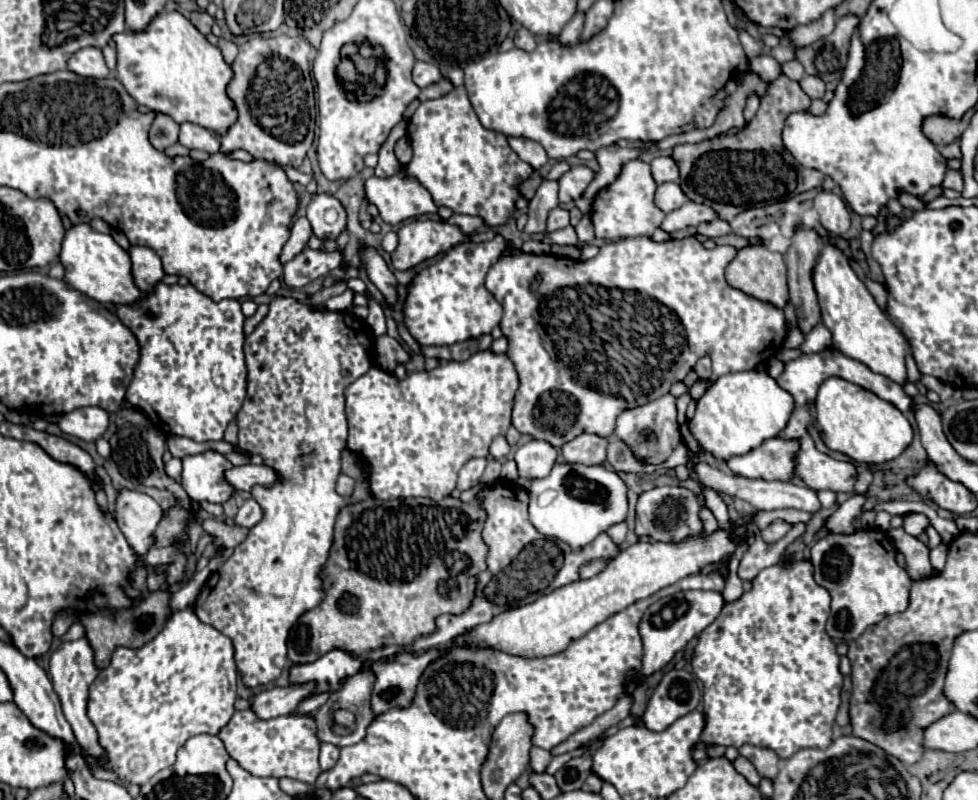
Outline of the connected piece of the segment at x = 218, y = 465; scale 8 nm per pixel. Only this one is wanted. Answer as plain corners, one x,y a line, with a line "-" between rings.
215,450
185,456
181,484
197,502
207,500
213,504
225,504
235,494
235,488
225,480
225,472
231,468
233,464

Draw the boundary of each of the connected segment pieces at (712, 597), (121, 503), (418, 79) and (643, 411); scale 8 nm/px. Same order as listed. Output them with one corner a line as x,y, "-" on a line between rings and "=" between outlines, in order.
689,590
689,592
679,592
667,598
661,598
659,602
651,604
647,608
647,612
643,614
641,622
639,622
639,634
643,640
643,658
641,658
641,670
637,670
637,674
625,682
623,694
633,696
635,688
643,682
643,678
663,670
677,652
685,650
687,642
697,636
699,632
703,632
721,612
723,608
723,598
719,592
707,592
707,590
=
123,488
115,498
115,520
137,554
145,554
153,542
153,532
163,508
147,494
=
415,62
411,74
413,74
413,82
419,88
425,88
425,86
429,86
429,84
433,84
433,82
437,82
441,78
439,68
435,64
431,64
431,62
=
665,394
663,398
657,398
645,406
637,406
633,410
625,410
619,418
617,418
617,438
621,442
625,442
633,454
639,460
645,460
649,464
661,464
665,462
671,452
673,452
673,440
669,442
669,432
673,430
673,426
677,426
677,408
675,408
675,398
671,394

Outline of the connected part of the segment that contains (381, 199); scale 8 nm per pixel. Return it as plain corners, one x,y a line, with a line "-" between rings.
399,168
389,178
371,176
365,182
365,194
379,208
381,218
393,226
415,216
437,212
431,194
405,168

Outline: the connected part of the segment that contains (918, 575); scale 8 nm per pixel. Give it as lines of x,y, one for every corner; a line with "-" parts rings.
904,528
889,530
893,546
905,554
907,560
907,574
911,580
921,580
931,576
933,568
929,562
929,548
917,540
917,538
907,534

